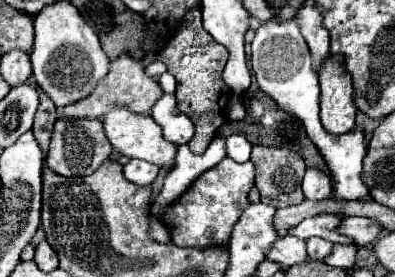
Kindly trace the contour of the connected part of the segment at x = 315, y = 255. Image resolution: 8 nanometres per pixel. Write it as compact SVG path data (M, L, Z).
M309 238L307 240L307 254L311 260L321 260L325 256L329 256L333 244L323 240L323 238Z

